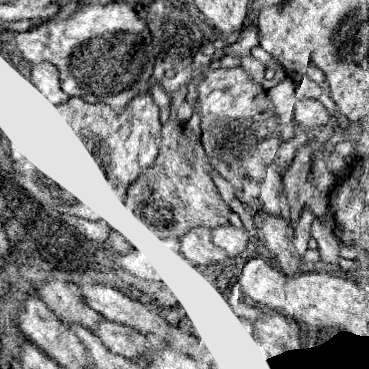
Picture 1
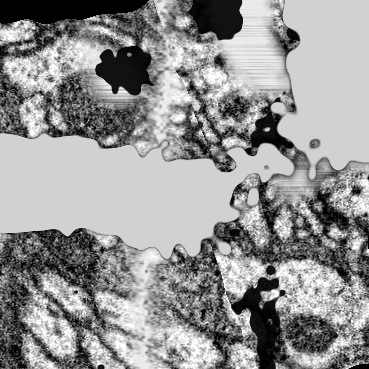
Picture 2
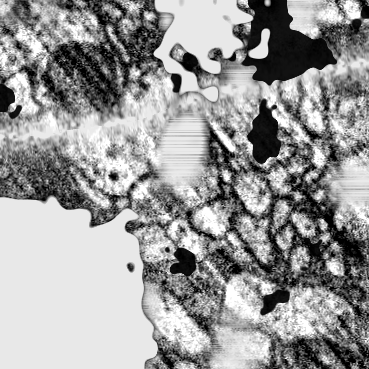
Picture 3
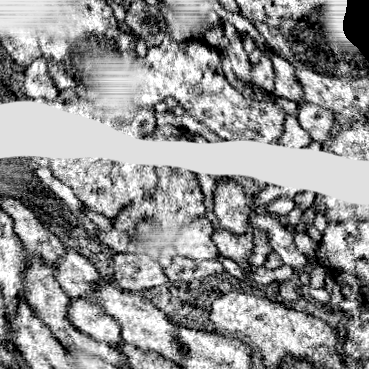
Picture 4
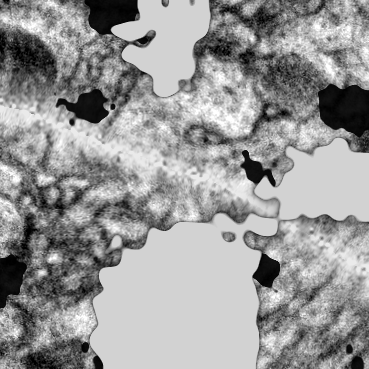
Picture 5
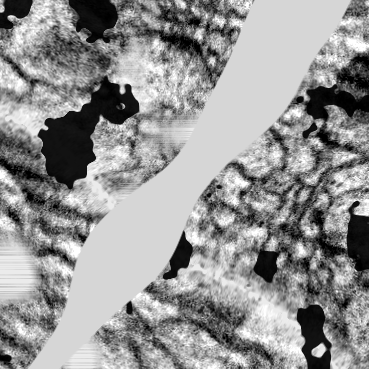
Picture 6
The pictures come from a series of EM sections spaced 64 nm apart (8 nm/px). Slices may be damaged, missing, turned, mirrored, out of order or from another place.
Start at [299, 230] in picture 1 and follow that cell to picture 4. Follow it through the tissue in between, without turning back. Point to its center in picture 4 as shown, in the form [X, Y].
[288, 291]

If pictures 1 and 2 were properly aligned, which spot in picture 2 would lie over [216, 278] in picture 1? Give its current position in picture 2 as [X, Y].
[207, 275]

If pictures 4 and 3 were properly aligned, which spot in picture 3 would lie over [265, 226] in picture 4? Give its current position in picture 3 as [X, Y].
[279, 199]

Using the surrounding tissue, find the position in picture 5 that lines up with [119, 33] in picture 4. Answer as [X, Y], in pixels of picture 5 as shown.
[264, 51]

